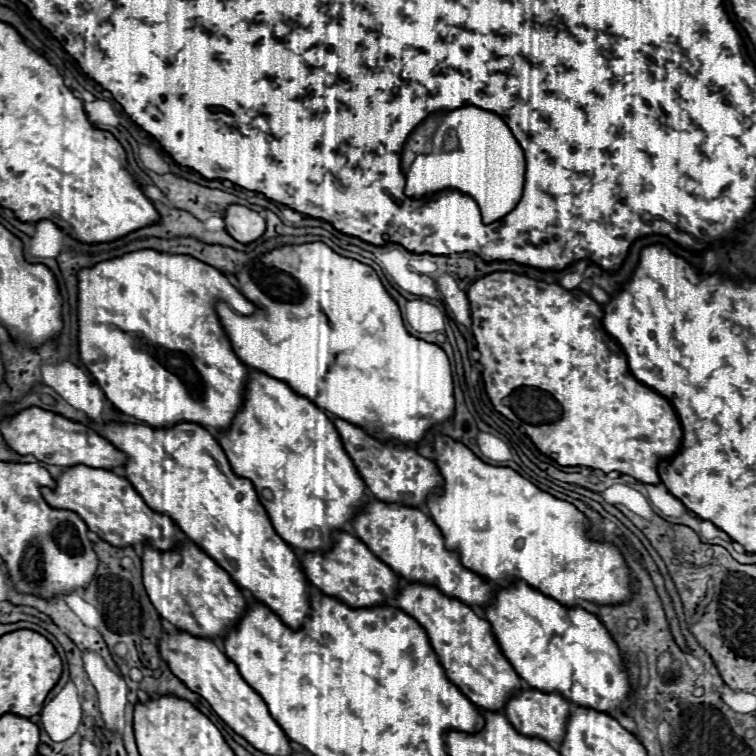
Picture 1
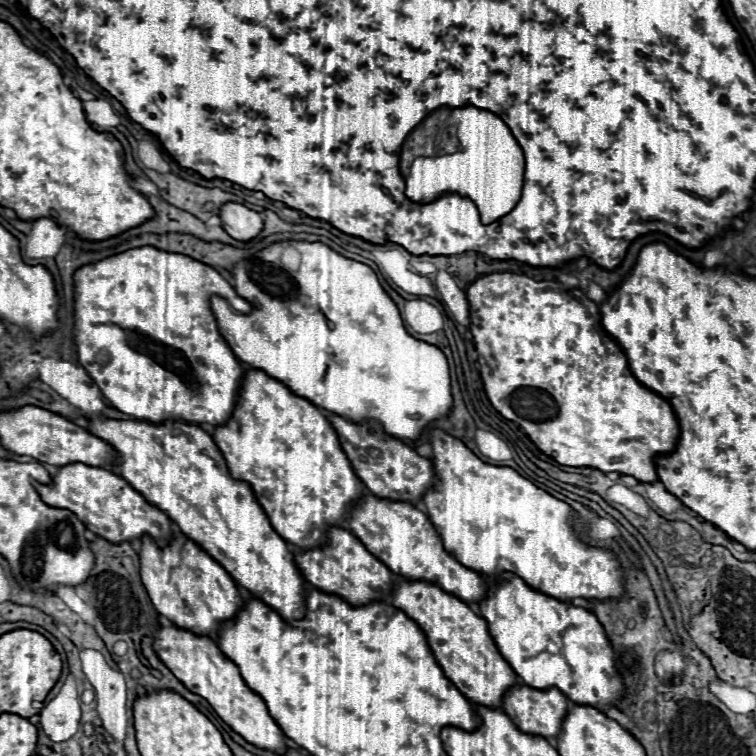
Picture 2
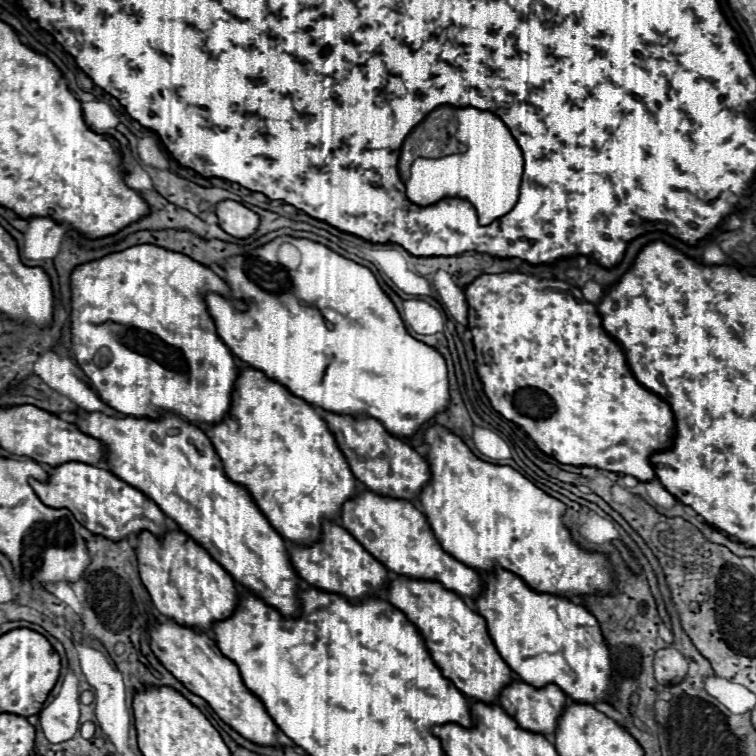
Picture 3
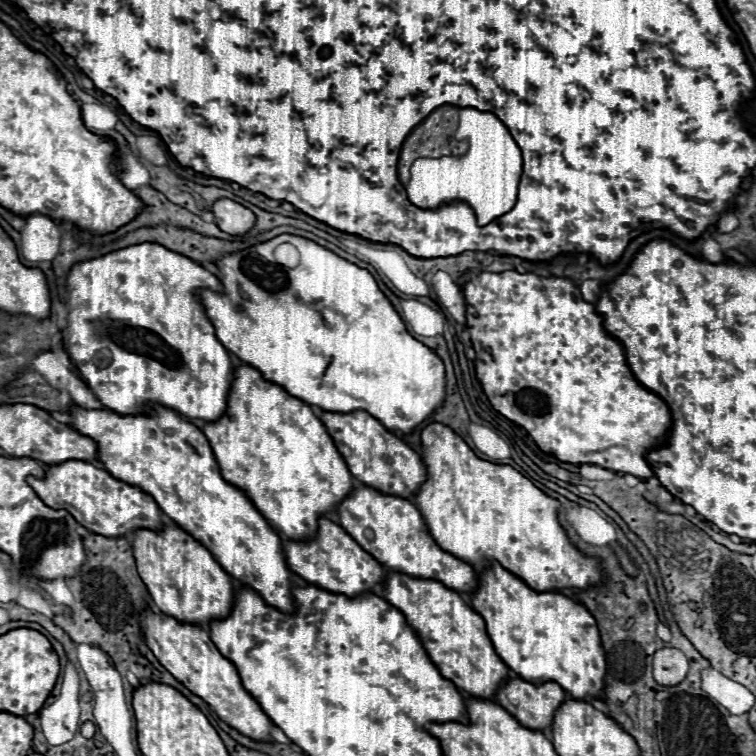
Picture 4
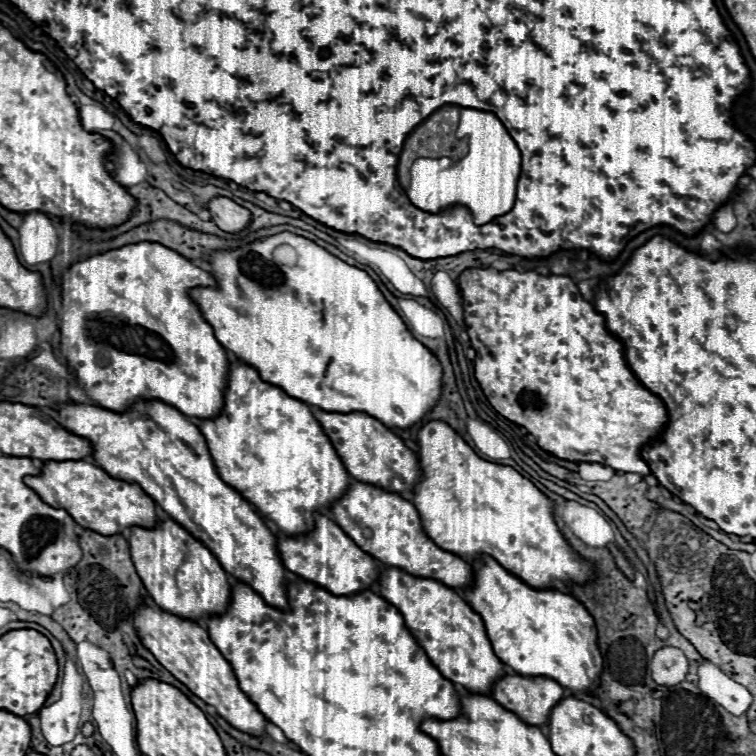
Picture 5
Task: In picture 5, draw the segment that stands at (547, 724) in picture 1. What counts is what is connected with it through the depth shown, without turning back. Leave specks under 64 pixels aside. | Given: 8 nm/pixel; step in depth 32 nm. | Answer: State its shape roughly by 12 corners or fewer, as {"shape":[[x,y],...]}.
{"shape":[[506,674],[492,698],[542,728],[564,688],[548,678]]}

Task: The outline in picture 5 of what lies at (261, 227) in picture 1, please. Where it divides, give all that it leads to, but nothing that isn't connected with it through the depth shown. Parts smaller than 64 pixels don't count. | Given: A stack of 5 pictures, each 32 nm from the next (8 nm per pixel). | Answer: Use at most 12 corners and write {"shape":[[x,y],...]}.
{"shape":[[230,198],[208,206],[214,224],[224,232],[242,232],[252,214]]}

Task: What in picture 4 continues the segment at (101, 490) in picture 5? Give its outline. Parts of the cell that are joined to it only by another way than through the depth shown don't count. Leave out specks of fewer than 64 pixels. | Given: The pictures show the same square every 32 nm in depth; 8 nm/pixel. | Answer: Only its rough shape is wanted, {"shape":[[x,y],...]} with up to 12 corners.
{"shape":[[94,464],[26,482],[106,538],[164,528],[156,502]]}

